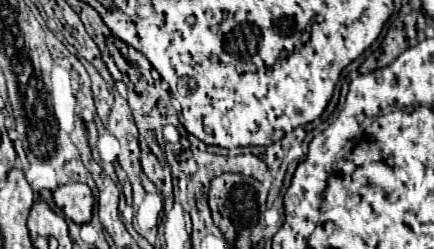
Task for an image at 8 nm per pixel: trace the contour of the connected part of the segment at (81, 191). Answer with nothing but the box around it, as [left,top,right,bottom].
[54,183,94,225]

